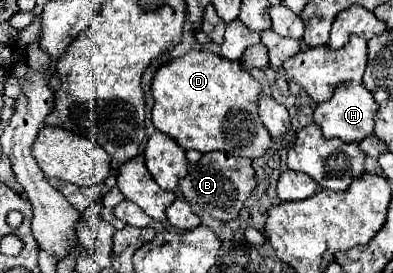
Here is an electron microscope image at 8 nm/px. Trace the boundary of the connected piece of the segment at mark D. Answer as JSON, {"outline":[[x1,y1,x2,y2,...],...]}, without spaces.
{"outline":[[188,51,156,71,152,95,154,127,172,137,186,151,224,151,236,157,260,159,274,145,258,117,262,85,238,61,222,59,210,51]]}

